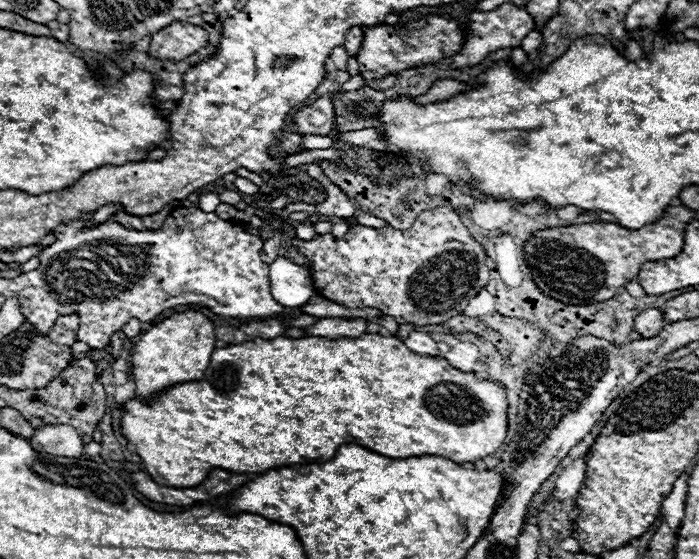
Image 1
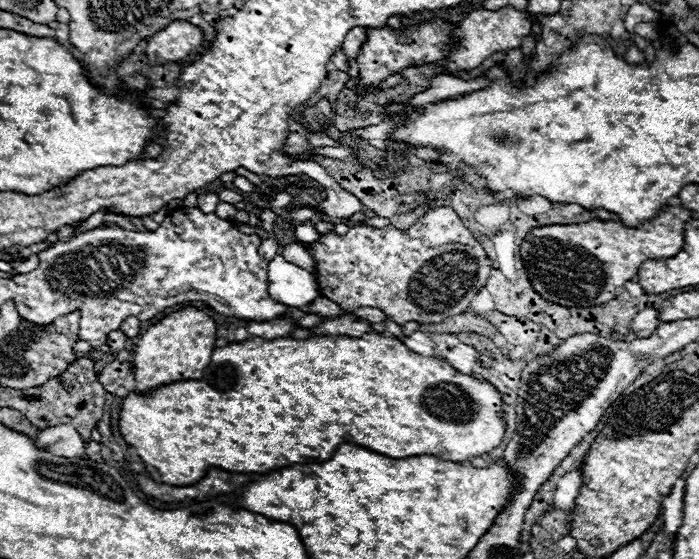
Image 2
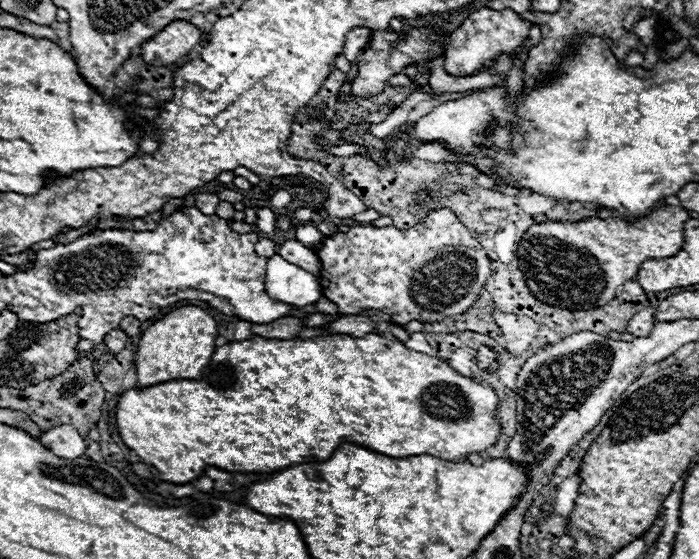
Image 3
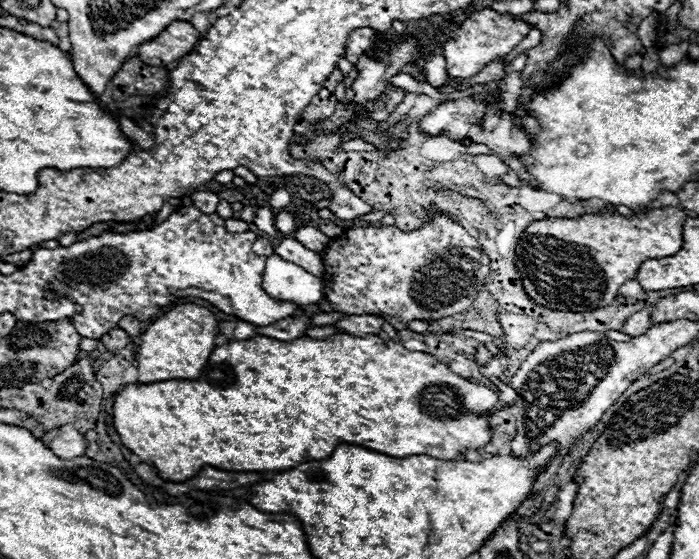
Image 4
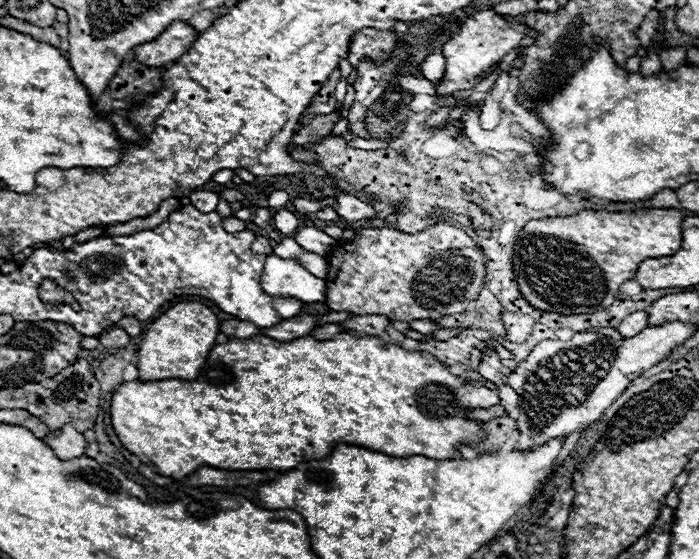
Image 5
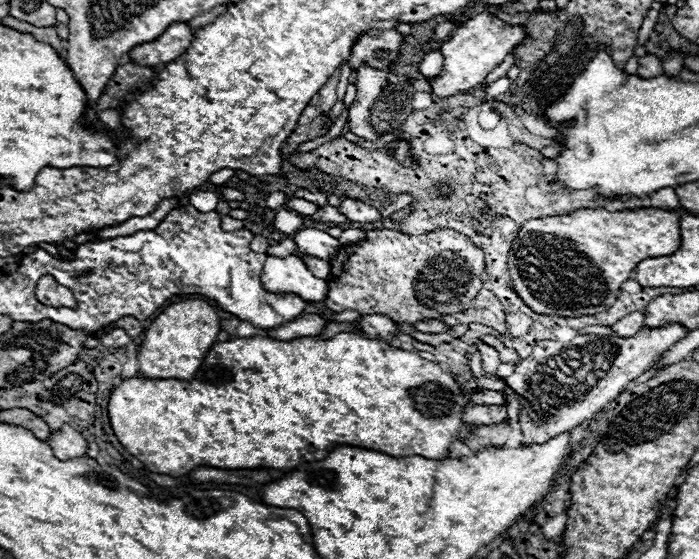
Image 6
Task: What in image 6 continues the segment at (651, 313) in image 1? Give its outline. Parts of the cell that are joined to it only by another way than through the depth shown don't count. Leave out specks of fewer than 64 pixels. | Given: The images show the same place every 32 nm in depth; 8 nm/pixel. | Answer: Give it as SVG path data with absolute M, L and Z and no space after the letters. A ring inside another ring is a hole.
M632 312L632 314L626 314L624 318L620 318L610 328L616 332L616 336L628 338L628 336L634 336L638 330L642 330L642 322L644 322L644 312Z

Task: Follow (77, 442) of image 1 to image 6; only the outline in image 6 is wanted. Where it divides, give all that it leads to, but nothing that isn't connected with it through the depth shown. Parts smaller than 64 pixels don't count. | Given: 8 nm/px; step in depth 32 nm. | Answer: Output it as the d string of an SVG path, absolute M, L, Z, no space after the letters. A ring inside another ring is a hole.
M64 424L62 430L54 430L46 442L60 460L72 460L72 458L86 456L86 450L88 450L88 442L82 436L82 432L74 430L68 424Z

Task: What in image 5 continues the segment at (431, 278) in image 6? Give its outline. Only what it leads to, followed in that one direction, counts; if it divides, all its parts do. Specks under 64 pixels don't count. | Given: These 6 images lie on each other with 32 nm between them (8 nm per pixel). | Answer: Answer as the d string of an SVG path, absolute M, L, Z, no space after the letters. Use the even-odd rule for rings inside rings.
M436 224L418 234L406 234L394 228L364 228L352 242L340 242L328 256L326 276L326 304L334 312L384 314L392 320L440 320L442 316L466 312L472 300L480 294L486 276L486 256L482 248L460 228Z

